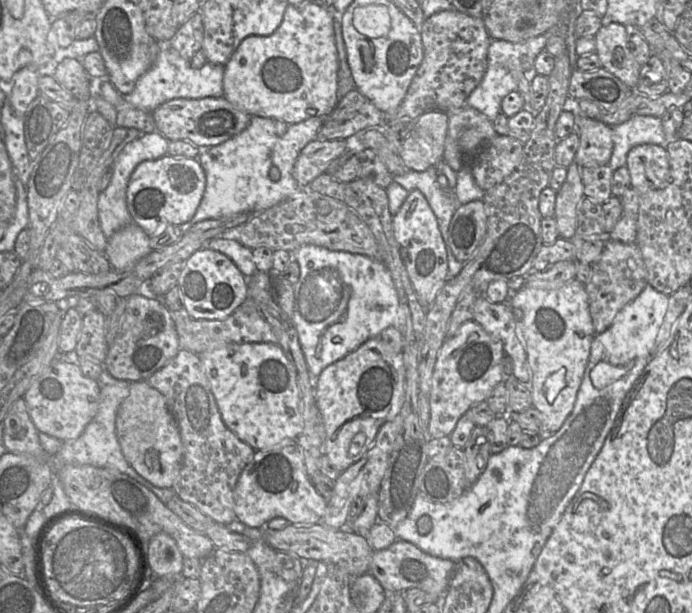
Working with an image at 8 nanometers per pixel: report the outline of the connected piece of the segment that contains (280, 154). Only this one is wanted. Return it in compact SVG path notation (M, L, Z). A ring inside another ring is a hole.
M252 116L247 127L239 134L219 145L201 149L197 159L205 171L206 188L192 219L179 225L182 232L189 231L202 220L219 219L237 213L258 213L299 191L302 187L292 175L294 163L301 150L317 138L327 118L314 116L296 124L287 124L285 134L277 136L273 119ZM271 167L278 168L280 172L277 181L269 178Z

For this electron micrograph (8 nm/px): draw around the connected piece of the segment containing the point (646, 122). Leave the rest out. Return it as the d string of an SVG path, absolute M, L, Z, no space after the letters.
M637 115L612 127L613 151L609 163L612 171L626 165L629 151L638 145L665 146L667 138L659 117Z

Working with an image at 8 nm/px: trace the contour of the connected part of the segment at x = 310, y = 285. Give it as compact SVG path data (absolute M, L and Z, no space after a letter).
M317 245L299 247L291 252L291 258L297 261L300 268L298 281L293 285L291 321L313 378L317 378L324 368L344 358L368 339L379 337L385 328L395 327L403 333L404 314L391 275L381 260L362 254L333 251Z

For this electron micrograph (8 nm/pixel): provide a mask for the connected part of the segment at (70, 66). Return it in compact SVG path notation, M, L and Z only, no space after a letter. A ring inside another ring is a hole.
M65 58L60 62L53 77L57 82L79 100L87 100L90 96L90 76L81 60Z

